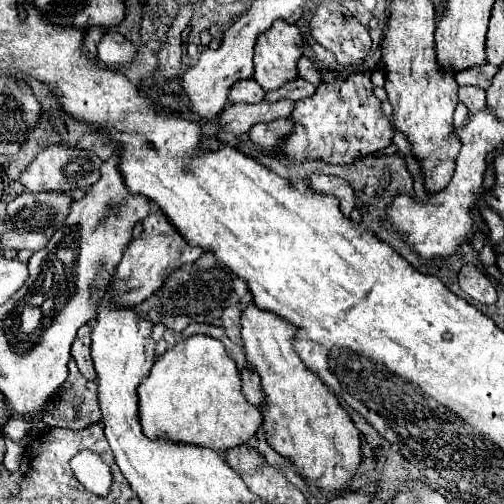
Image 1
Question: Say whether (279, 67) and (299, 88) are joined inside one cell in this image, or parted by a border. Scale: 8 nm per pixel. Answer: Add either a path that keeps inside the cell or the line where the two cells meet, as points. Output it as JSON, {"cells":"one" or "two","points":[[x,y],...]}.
{"cells":"two","points":[[266,92],[277,90],[278,88],[280,88],[280,86],[286,84],[286,82],[291,82],[292,80],[294,80],[294,78],[297,77]]}

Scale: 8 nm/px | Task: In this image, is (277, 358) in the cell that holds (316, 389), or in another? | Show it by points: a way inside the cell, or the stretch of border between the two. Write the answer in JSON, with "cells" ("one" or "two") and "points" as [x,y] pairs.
{"cells":"one","points":[[312,392]]}

